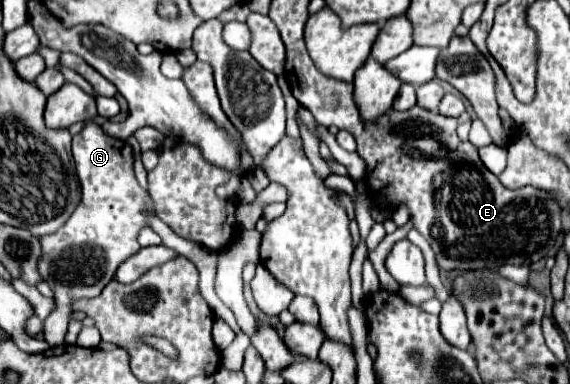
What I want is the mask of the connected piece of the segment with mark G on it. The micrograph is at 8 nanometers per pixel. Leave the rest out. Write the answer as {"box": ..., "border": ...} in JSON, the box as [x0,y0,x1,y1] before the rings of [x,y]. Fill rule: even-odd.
{"box":[39,124,155,348],"border":[[[87,124],[77,136],[73,136],[73,158],[75,158],[79,182],[83,184],[81,204],[75,208],[71,218],[57,232],[41,236],[43,256],[39,260],[39,272],[55,294],[55,310],[43,322],[43,338],[51,348],[65,344],[73,302],[79,298],[95,298],[101,294],[105,284],[113,280],[119,264],[123,264],[127,258],[139,252],[141,248],[137,242],[139,232],[149,226],[149,214],[155,214],[149,192],[139,186],[133,174],[133,152],[127,142],[113,140],[97,124]]]}

